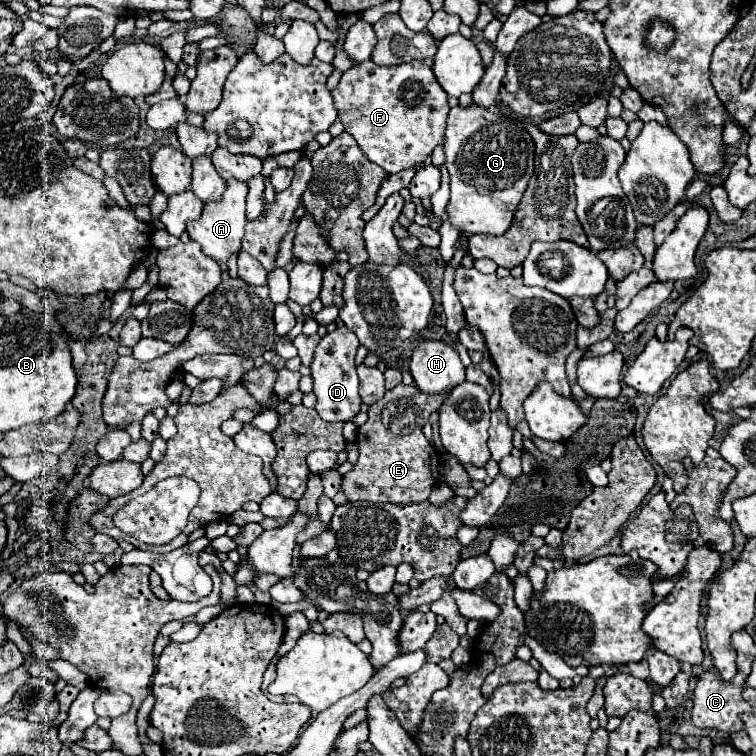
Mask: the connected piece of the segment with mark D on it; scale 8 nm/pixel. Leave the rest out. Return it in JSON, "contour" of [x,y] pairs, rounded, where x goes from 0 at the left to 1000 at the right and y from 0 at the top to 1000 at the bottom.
{"contour":[[[459,431],[435,437],[417,460],[414,479],[411,479],[414,521],[419,524],[417,542],[430,558],[459,558],[467,556],[467,550],[478,542],[475,500],[470,492],[472,460],[475,460],[475,450]]]}

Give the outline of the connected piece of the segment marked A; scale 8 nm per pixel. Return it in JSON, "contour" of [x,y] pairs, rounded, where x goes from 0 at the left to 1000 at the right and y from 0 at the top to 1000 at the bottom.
{"contour":[[[306,235],[306,238],[300,238],[300,249],[298,249],[292,265],[271,267],[266,286],[247,296],[247,307],[250,307],[253,317],[263,320],[269,325],[271,336],[276,336],[287,347],[300,347],[300,341],[308,333],[319,331],[319,317],[324,312],[324,296],[327,296],[324,262],[327,262],[327,243]]]}

